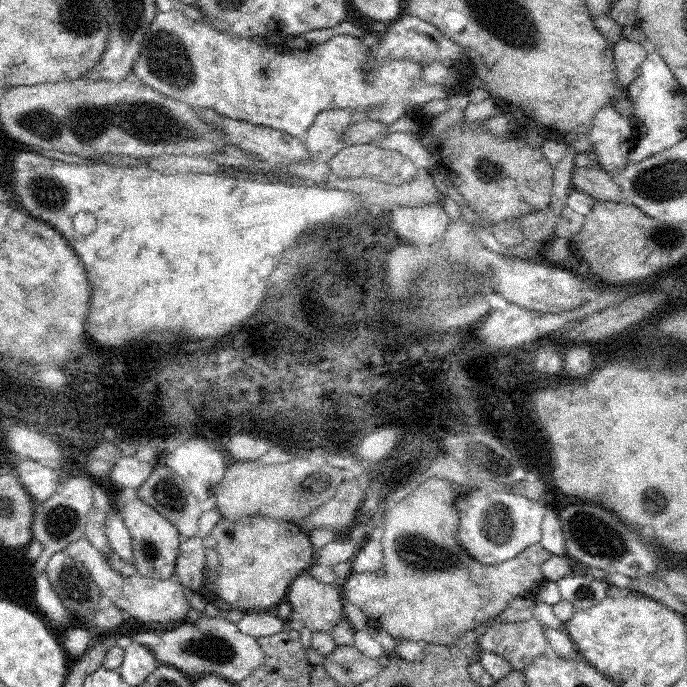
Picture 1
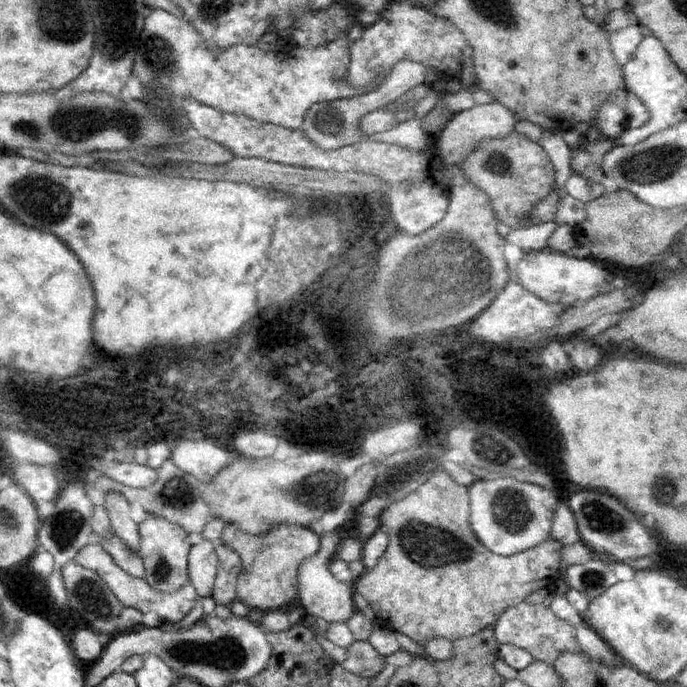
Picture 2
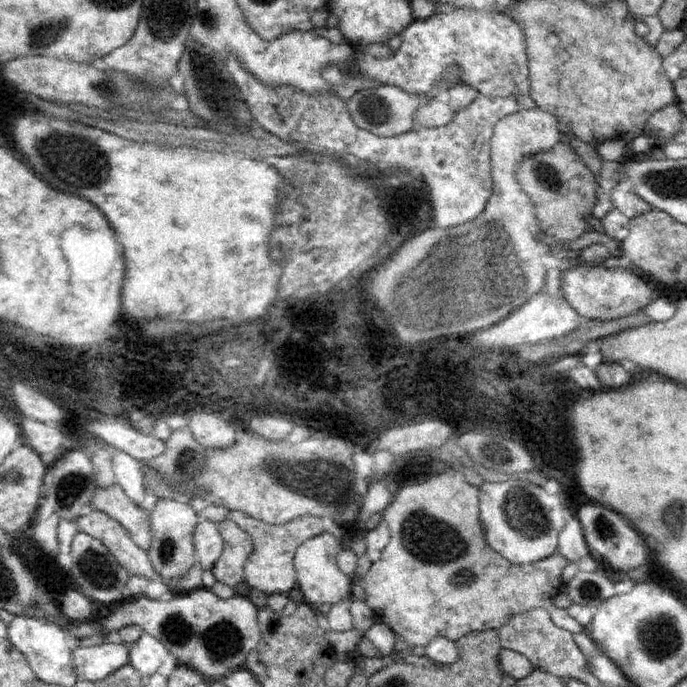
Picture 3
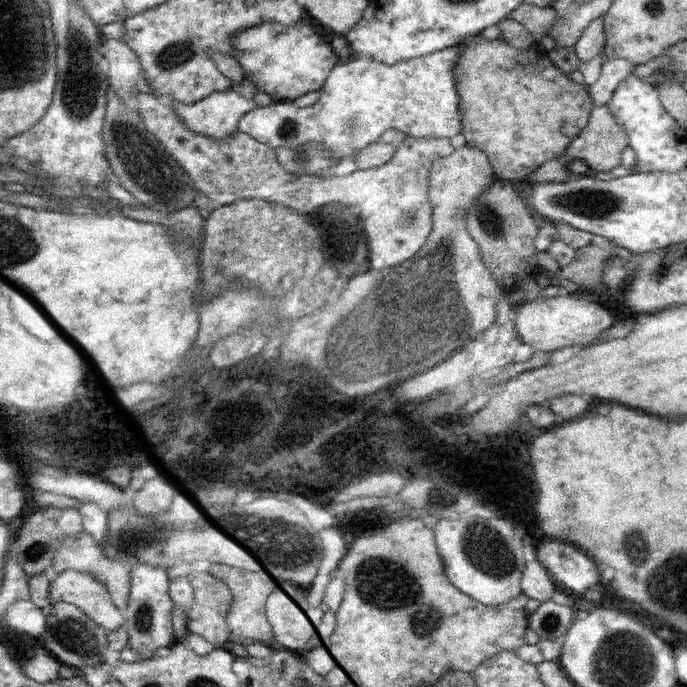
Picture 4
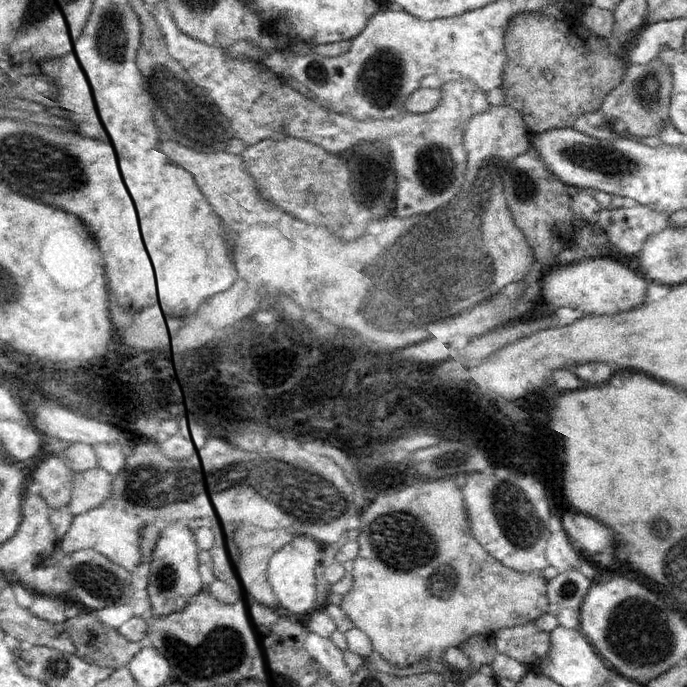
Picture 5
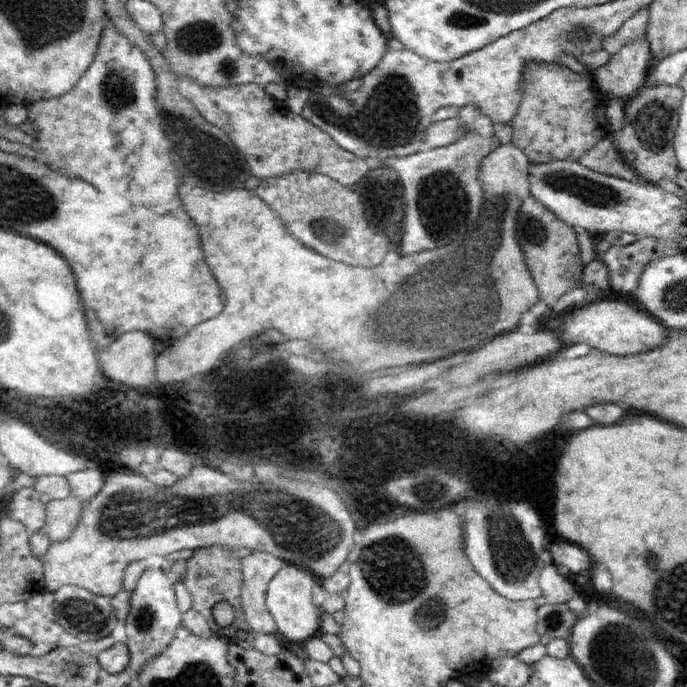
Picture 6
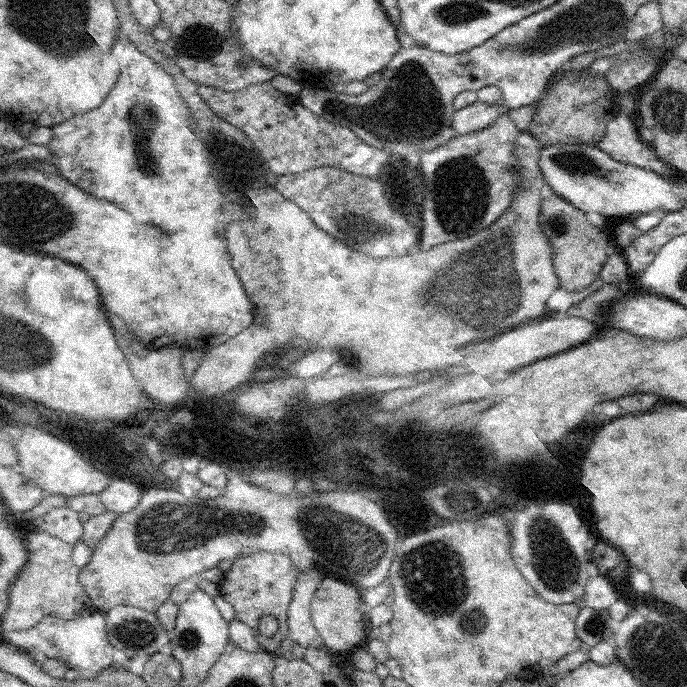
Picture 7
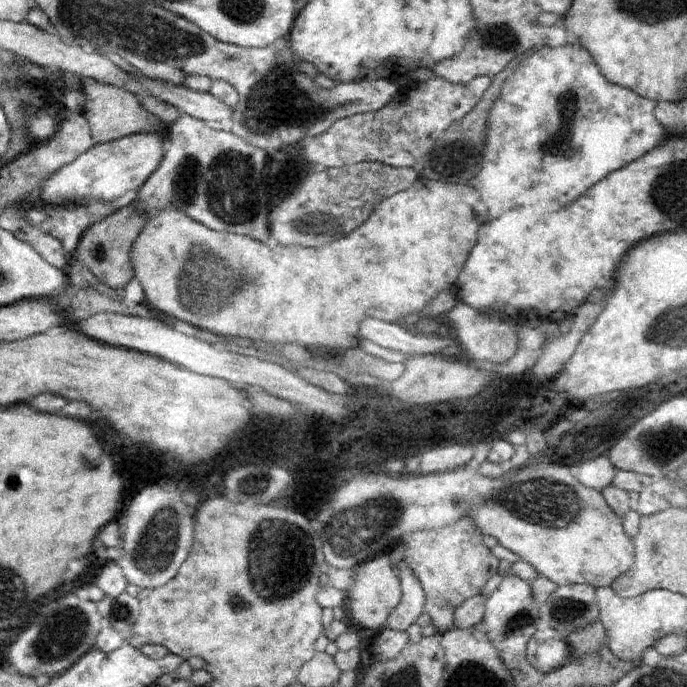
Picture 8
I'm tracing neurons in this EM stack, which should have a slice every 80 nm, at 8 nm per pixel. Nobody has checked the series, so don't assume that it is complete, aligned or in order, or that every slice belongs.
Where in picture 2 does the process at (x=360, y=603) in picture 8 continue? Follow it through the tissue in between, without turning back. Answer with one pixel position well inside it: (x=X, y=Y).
(x=322, y=595)

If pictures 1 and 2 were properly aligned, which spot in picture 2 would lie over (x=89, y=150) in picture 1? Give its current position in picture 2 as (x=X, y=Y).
(x=83, y=155)

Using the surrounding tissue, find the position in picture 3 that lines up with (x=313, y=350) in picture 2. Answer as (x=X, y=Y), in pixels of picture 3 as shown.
(x=335, y=337)

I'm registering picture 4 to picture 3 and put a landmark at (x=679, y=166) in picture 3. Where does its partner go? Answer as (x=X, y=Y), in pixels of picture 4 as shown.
(x=610, y=188)

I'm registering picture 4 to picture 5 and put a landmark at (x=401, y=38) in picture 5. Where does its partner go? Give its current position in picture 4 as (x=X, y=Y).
(x=369, y=90)

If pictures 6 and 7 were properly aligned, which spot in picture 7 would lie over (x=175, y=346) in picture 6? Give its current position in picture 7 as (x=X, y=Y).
(x=209, y=359)

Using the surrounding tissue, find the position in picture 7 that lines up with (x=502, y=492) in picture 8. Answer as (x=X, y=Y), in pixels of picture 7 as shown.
(x=211, y=516)

